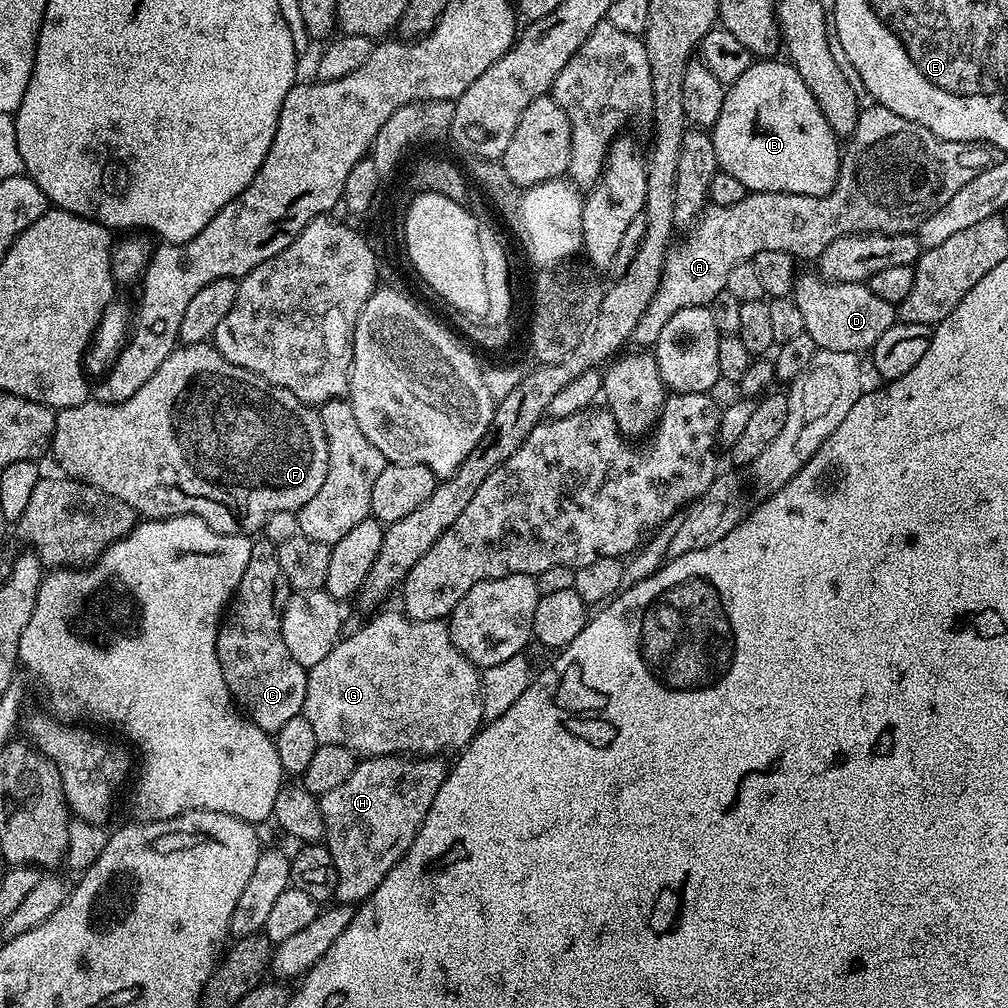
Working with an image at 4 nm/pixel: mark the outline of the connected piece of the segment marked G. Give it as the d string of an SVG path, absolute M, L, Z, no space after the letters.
M403 611L384 612L373 618L369 624L361 626L357 632L349 631L336 645L318 662L318 666L308 669L306 682L306 702L303 715L310 722L320 745L346 746L364 758L373 756L399 756L401 754L444 754L447 748L463 750L472 741L485 723L482 694L480 693L481 669L470 663L458 650L458 646L450 638L448 625L444 620L412 620Z

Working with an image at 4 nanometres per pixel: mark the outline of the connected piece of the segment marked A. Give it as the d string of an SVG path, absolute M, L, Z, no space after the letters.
M732 206L707 207L691 227L687 242L669 249L664 259L663 278L632 334L633 343L638 343L635 345L644 348L655 345L662 328L678 310L711 305L713 298L727 289L730 272L724 272L724 212L732 212Z

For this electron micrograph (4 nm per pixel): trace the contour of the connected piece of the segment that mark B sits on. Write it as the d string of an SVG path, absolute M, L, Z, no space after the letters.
M764 58L753 62L746 74L738 78L724 93L722 112L718 122L710 130L714 142L714 154L718 154L719 171L731 174L742 182L748 192L789 192L807 196L825 196L830 194L840 177L842 144L830 130L826 114L818 110L814 94L806 90L806 82L791 63L779 64L779 59Z

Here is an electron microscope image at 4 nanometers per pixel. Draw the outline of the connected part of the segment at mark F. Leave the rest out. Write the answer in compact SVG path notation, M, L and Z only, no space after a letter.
M208 342L175 348L170 358L166 358L166 362L162 362L162 366L154 370L154 378L150 378L150 382L140 387L131 398L126 398L126 402L103 404L98 399L90 398L85 404L59 409L56 412L56 429L52 435L50 452L51 455L56 455L61 468L59 471L65 477L78 480L81 484L89 484L92 488L101 488L114 498L122 498L122 502L126 502L126 506L134 506L141 517L165 520L171 516L197 516L202 518L202 522L206 522L206 526L210 526L210 530L246 537L251 537L252 532L259 533L267 519L276 511L296 512L306 506L306 502L310 502L310 498L318 494L328 469L328 443L322 430L319 411L313 405L303 404L301 400L294 398L290 390L274 386L256 373L238 367Z

